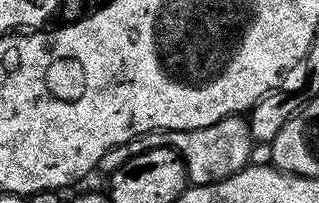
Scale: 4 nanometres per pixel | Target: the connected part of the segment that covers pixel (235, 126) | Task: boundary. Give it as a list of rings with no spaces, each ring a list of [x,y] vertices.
[[[236,114],[221,118],[204,128],[190,128],[184,132],[168,132],[166,130],[146,132],[143,136],[133,138],[128,144],[118,144],[113,150],[109,150],[105,154],[105,158],[101,158],[98,171],[110,174],[121,166],[125,166],[125,162],[129,162],[129,158],[133,158],[145,150],[166,146],[177,152],[183,163],[186,164],[187,179],[192,185],[221,182],[252,163],[251,132],[253,136],[253,128],[252,125],[250,128],[243,119],[242,115]]]

